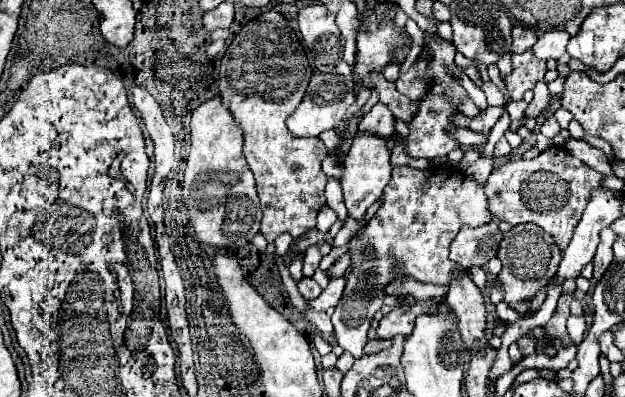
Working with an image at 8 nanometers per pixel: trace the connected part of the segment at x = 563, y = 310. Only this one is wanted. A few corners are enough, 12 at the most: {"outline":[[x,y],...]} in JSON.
{"outline":[[562,294],[551,320],[545,324],[549,340],[559,338],[567,348],[565,322],[571,315],[573,294]]}

